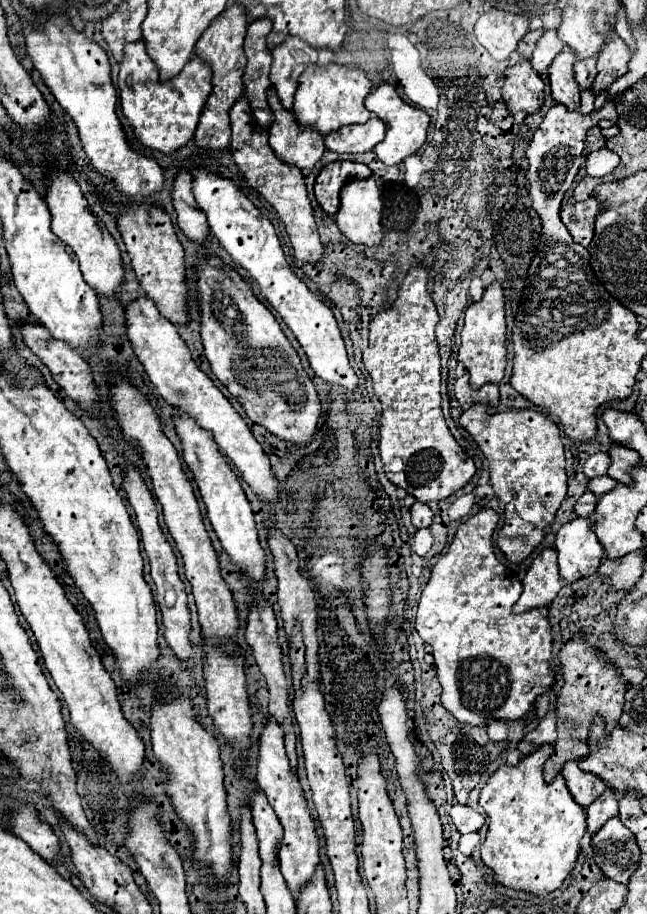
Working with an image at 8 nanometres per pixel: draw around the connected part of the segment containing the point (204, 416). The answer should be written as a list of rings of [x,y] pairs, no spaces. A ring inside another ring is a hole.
[[[140,296],[134,302],[130,302],[124,310],[126,316],[126,334],[128,340],[144,366],[150,382],[158,388],[158,394],[172,406],[178,406],[186,410],[202,428],[210,430],[214,434],[214,440],[218,442],[222,454],[230,458],[236,468],[242,472],[242,478],[250,484],[250,488],[270,506],[278,502],[278,490],[276,490],[276,478],[270,470],[270,460],[264,454],[262,446],[254,440],[248,424],[242,420],[242,416],[234,410],[234,406],[226,400],[226,396],[214,386],[214,382],[196,366],[196,362],[190,356],[190,350],[186,348],[184,340],[176,332],[176,326],[168,322],[156,308],[156,304],[148,296]]]

